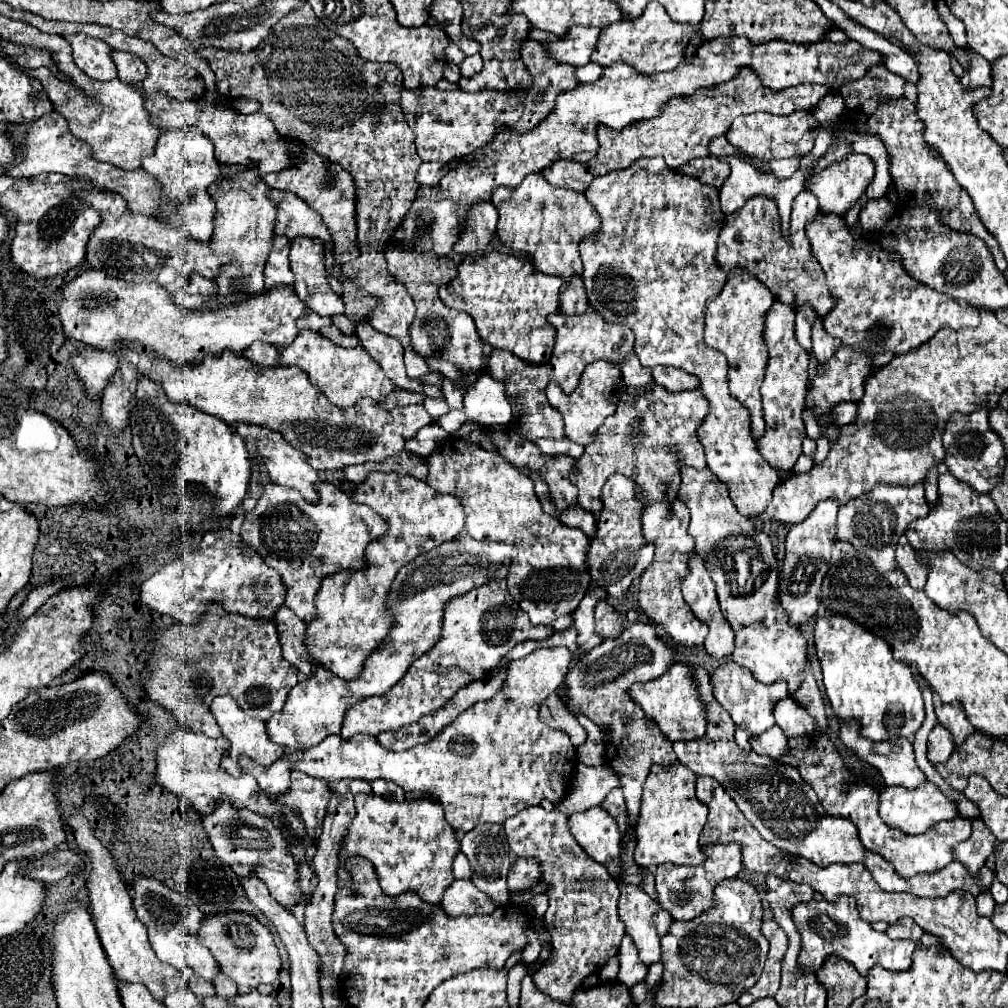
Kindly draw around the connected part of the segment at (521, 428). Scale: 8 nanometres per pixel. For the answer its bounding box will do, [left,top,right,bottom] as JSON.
[489,310,633,440]

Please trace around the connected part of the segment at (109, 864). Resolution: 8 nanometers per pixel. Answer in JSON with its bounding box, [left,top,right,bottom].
[67,810,193,1002]

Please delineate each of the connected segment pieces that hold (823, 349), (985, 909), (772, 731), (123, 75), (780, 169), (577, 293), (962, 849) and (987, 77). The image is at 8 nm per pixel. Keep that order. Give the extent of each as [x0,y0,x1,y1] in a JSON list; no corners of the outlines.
[[813,318,841,362],[977,892,995,916],[751,726,789,758],[113,50,147,84],[765,156,803,180],[559,276,587,312],[955,820,997,872],[961,50,991,90]]

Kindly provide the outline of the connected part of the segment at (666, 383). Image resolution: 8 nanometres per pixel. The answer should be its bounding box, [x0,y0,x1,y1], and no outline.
[653,366,699,392]

